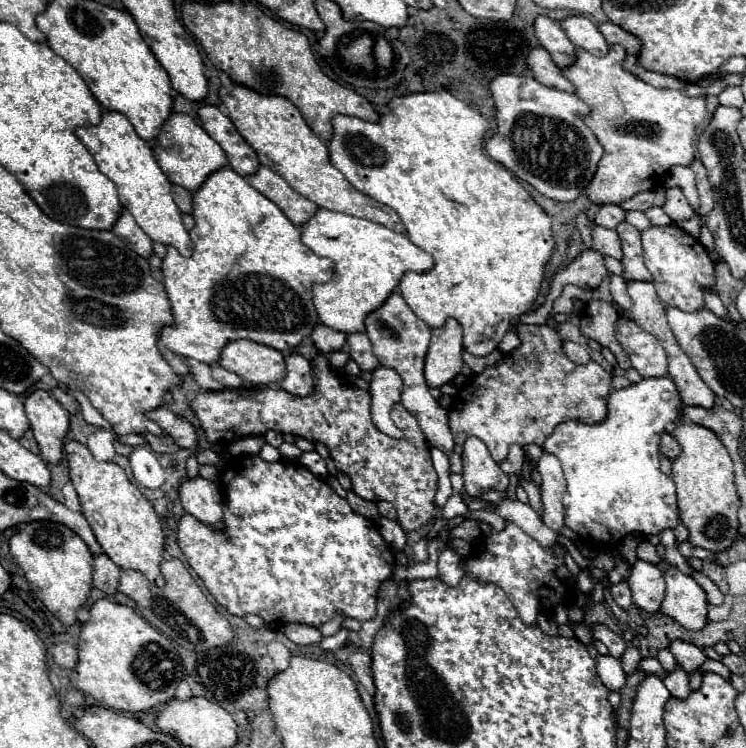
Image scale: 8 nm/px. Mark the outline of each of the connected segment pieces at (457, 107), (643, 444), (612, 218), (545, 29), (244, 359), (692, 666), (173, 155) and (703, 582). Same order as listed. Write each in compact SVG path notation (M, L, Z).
M439 91L439 93L411 93L405 97L395 97L391 103L391 113L383 115L379 123L367 123L363 119L357 117L333 117L333 139L329 143L329 155L331 155L331 163L347 177L347 181L359 189L361 193L377 199L383 205L389 205L391 209L395 209L401 217L401 221L407 227L407 235L409 239L421 247L423 251L431 253L435 259L435 267L429 273L405 273L401 283L399 283L399 293L403 295L403 299L407 301L407 305L413 309L413 313L425 321L429 327L443 327L445 321L449 317L457 319L459 325L463 327L463 347L467 353L483 357L491 351L495 351L503 339L503 335L507 333L507 329L511 327L513 317L519 317L527 311L531 311L535 299L539 297L539 287L543 281L543 271L545 271L545 263L549 261L553 249L555 249L555 241L551 235L551 217L535 203L535 199L525 191L525 187L515 179L515 175L503 167L501 163L493 161L483 147L483 139L485 133L489 129L489 121L477 113L473 107L469 107L467 103L463 103L461 99L457 99L455 95L451 95L449 91Z
M657 377L657 379L643 379L641 383L637 385L629 385L625 389L619 389L619 391L613 391L607 399L607 417L605 421L601 423L581 423L581 421L567 421L567 423L559 423L559 427L555 427L553 435L545 441L543 445L543 451L549 451L552 455L557 455L561 465L563 465L563 473L565 473L565 479L567 479L567 491L563 495L563 507L565 507L565 525L575 531L579 537L583 537L585 541L589 543L595 543L599 547L613 547L617 545L623 537L631 535L631 533L641 533L641 535L659 535L661 531L665 529L675 529L677 523L679 523L679 513L677 513L677 497L675 497L675 483L671 477L667 477L665 473L661 473L659 469L659 439L661 439L661 433L665 433L665 425L671 423L671 421L677 421L681 419L681 411L679 407L681 405L681 399L679 399L679 391L675 387L675 383L669 379L669 377Z
M603 205L593 219L593 225L601 225L607 229L615 229L621 221L625 221L625 211L619 205Z
M539 15L535 19L535 35L561 69L569 67L575 61L575 45L567 39L559 21Z
M233 341L221 353L221 367L237 373L247 383L281 383L287 375L281 351L255 341Z
M675 641L675 643L671 643L669 651L675 655L675 659L681 663L681 667L683 667L689 675L693 675L693 673L707 661L705 653L703 653L699 647L691 645L691 643Z
M173 113L163 125L159 137L151 143L151 147L155 151L159 167L165 171L169 181L185 187L187 191L197 191L211 173L227 165L227 155L221 145L211 139L207 131L185 113Z
M692 570L692 576L694 579L697 579L697 583L703 587L703 591L707 593L707 601L711 603L711 605L721 605L723 603L723 593L719 591L719 587L709 579L709 577L705 577L703 573L699 573L699 571Z

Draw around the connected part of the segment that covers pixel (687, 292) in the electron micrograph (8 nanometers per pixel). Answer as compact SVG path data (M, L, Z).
M675 225L649 227L641 233L641 241L645 265L653 275L653 285L657 289L659 299L667 307L675 307L681 311L701 309L705 305L703 287L711 287L715 283L715 263L711 261L705 247Z

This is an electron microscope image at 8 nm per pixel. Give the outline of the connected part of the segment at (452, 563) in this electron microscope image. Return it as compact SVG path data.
M445 549L441 555L439 555L439 563L437 563L437 569L439 569L439 579L443 583L447 583L449 587L457 587L461 577L465 575L465 569L463 569L463 559L451 551L451 549Z

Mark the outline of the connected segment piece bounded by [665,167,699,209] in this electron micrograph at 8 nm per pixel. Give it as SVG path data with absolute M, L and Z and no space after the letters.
M673 167L673 169L670 169L665 187L667 189L679 187L683 191L683 195L687 197L689 205L693 209L699 207L699 195L697 195L697 189L695 189L695 175L693 175L691 167Z

